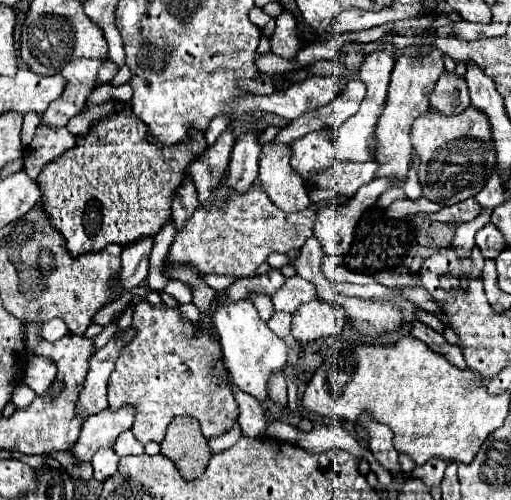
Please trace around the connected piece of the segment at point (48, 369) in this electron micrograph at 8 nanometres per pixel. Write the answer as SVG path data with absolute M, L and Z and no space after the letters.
M29 356L25 360L25 372L23 372L23 382L33 388L37 394L45 392L53 380L55 380L55 364L53 360L45 358L45 356Z

